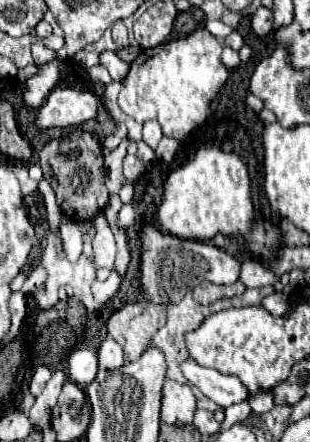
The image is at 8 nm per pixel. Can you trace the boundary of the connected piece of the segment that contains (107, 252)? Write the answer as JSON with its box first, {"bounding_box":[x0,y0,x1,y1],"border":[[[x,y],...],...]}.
{"bounding_box":[93,215,115,269],"border":[[[97,215],[97,219],[93,219],[93,225],[97,229],[97,235],[93,239],[93,251],[95,251],[95,267],[105,267],[105,269],[113,269],[115,263],[115,237],[109,229],[109,225],[105,223],[103,215]]]}

